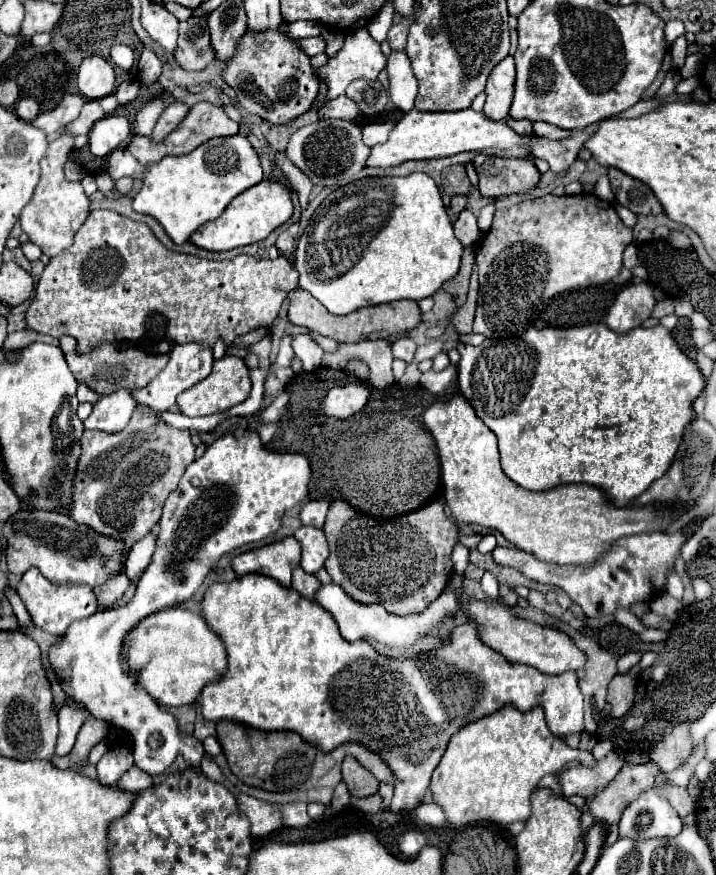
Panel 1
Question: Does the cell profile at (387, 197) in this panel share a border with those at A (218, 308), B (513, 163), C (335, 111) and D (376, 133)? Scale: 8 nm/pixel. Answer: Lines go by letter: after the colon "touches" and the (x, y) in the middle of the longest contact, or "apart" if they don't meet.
A: touches (298, 274)
B: apart
C: apart
D: apart

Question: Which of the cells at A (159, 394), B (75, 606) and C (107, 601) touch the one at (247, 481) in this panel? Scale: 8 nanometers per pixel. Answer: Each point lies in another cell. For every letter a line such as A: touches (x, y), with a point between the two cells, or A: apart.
A: apart
B: touches (76, 620)
C: touches (106, 609)

